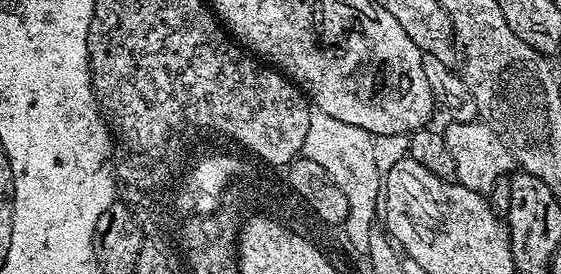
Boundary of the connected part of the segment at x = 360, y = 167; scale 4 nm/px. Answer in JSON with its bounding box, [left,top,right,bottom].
[302,109,380,236]

